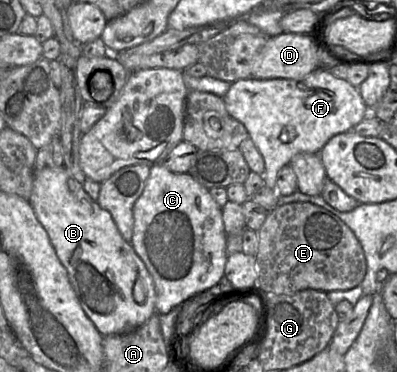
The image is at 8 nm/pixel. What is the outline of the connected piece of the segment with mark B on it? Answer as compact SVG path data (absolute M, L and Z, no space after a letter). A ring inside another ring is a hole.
M64 166L39 171L35 169L28 201L38 221L47 231L59 260L66 268L69 281L84 312L104 337L134 330L156 312L154 282L145 264L131 243L122 237L111 214L85 192L82 184L69 176Z

